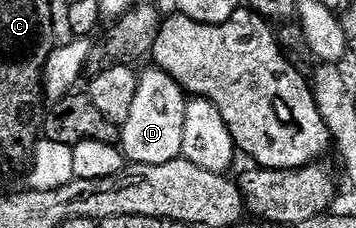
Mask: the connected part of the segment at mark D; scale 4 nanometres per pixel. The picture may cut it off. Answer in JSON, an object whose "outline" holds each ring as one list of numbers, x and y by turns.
{"outline":[[150,67,139,73,137,95,129,110,129,119,121,127,121,152,133,165,160,165,183,156,185,143,185,107,189,97,183,88,161,68]]}

